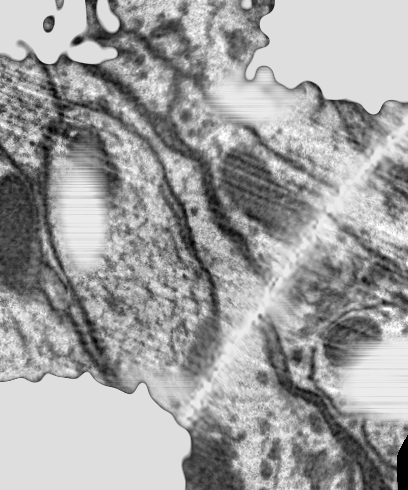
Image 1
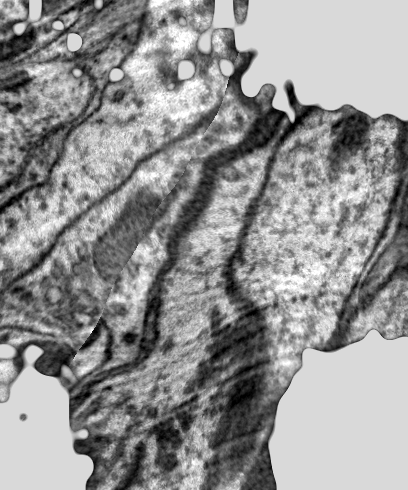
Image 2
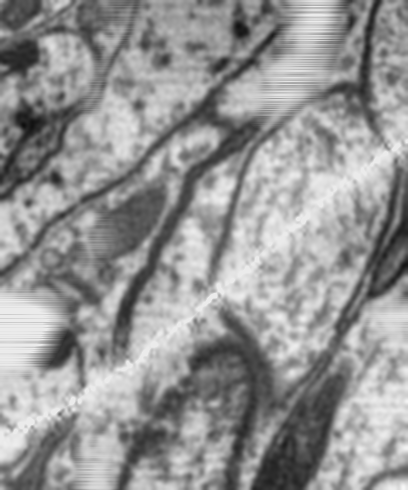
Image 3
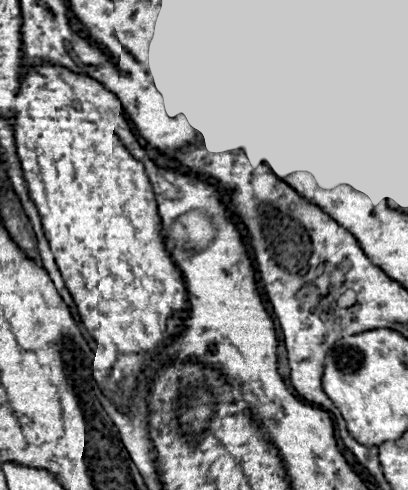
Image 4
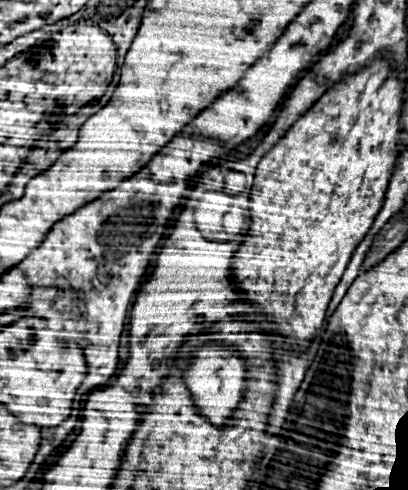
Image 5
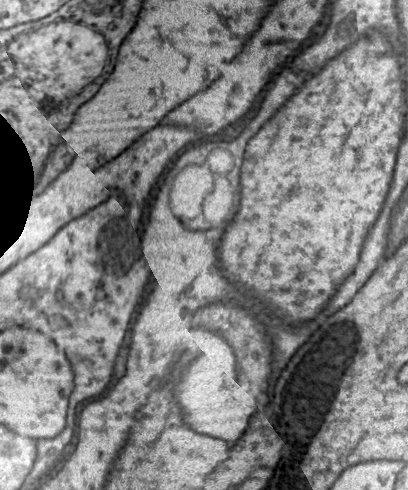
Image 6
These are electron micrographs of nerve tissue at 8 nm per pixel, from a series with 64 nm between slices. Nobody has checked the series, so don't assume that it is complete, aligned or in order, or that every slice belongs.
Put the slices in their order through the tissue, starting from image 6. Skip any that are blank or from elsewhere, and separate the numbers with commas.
6, 5, 4, 3, 2, 1

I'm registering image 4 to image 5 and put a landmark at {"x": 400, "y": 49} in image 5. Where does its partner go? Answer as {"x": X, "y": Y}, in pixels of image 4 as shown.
{"x": 21, "y": 45}

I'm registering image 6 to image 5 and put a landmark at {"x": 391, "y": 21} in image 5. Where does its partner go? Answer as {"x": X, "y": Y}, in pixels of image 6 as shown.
{"x": 375, "y": 12}

